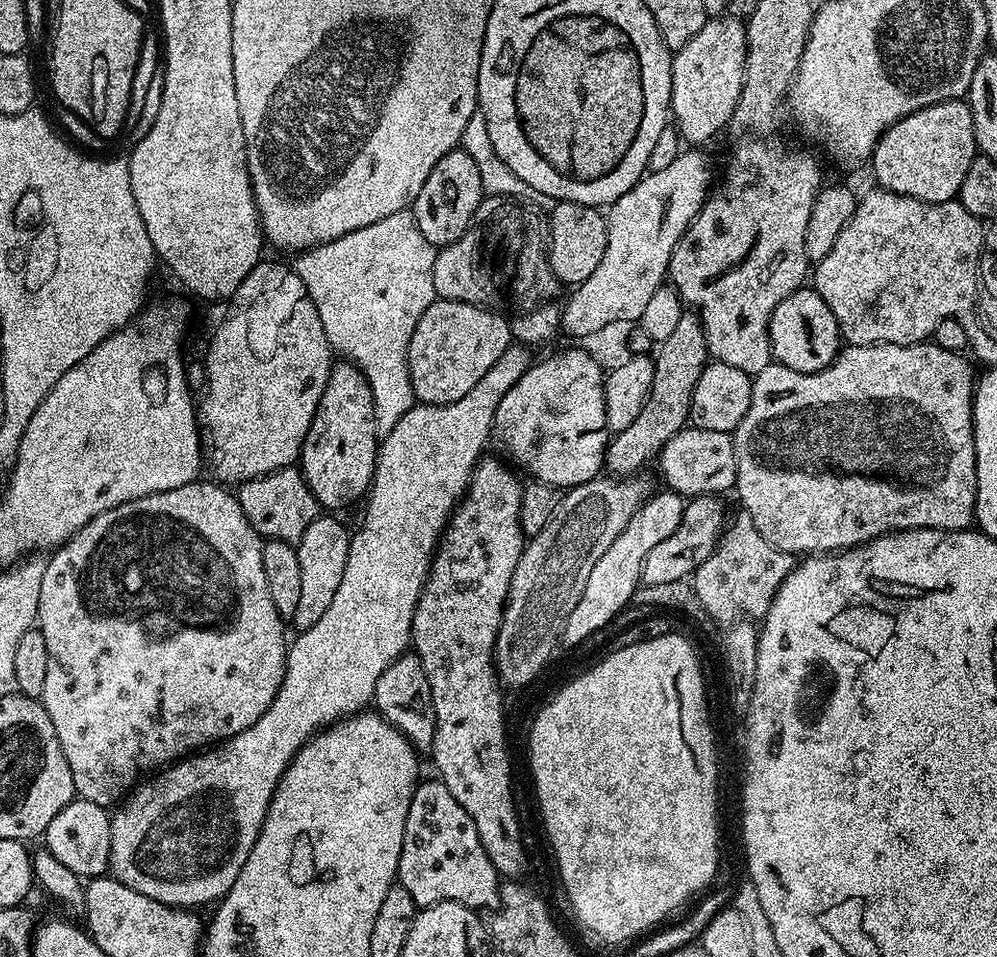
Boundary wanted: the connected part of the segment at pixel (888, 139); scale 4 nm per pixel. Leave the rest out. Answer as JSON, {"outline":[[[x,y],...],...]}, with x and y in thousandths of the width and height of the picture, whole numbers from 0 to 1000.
{"outline":[[[954,104],[938,109],[932,113],[921,115],[893,132],[885,140],[873,164],[875,180],[884,197],[889,201],[900,201],[925,211],[940,213],[960,208],[963,204],[965,186],[969,186],[969,178],[973,178],[973,169],[981,162],[977,144],[977,127],[967,104]]]}

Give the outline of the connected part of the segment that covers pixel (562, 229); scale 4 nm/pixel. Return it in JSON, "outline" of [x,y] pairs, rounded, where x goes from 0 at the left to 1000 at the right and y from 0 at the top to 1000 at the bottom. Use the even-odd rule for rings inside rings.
{"outline":[[[571,209],[561,210],[552,219],[554,231],[548,234],[548,262],[550,277],[566,299],[577,299],[588,295],[596,286],[604,265],[608,265],[610,231],[601,216],[593,213],[577,213]]]}

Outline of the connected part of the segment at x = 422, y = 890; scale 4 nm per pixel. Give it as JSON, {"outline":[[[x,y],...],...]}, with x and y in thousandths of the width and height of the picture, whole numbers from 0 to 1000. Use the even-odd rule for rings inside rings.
{"outline":[[[427,815],[418,818],[407,851],[403,897],[399,897],[397,910],[399,923],[407,926],[418,950],[448,940],[466,945],[471,951],[501,946],[504,916],[495,901],[491,901],[487,888],[483,888],[483,876],[479,876],[475,855],[459,842],[459,834],[447,825],[444,815]]]}

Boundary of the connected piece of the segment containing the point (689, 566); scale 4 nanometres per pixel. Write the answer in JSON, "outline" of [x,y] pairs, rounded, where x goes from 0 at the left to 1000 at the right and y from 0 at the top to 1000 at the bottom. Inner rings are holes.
{"outline":[[[721,517],[693,519],[686,528],[684,545],[680,545],[680,552],[672,562],[660,566],[652,579],[648,579],[646,590],[642,597],[642,604],[646,610],[659,610],[660,608],[676,608],[693,603],[698,592],[718,574],[722,565],[722,558],[728,551],[728,538],[726,539],[726,527]]]}

